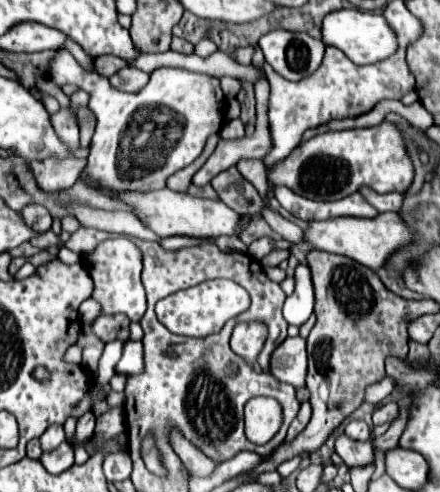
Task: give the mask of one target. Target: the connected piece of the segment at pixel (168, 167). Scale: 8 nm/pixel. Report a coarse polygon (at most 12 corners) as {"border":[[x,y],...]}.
{"border":[[62,48],[50,80],[90,92],[82,178],[164,188],[222,128],[218,78],[158,68],[140,92]]}

